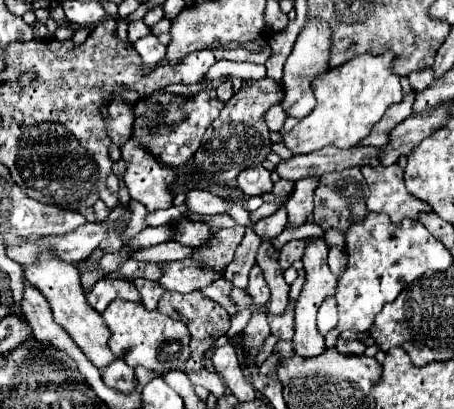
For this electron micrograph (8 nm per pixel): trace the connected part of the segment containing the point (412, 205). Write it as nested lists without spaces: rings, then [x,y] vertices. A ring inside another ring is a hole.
[[[398,164],[382,168],[366,166],[362,174],[370,188],[368,210],[386,214],[392,224],[400,226],[402,220],[416,220],[420,212],[432,212],[426,202],[410,196],[404,188],[404,174]]]

